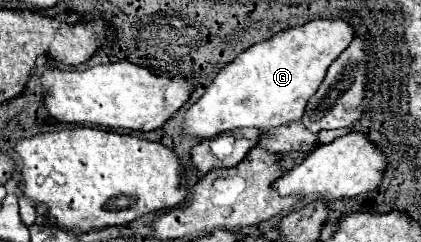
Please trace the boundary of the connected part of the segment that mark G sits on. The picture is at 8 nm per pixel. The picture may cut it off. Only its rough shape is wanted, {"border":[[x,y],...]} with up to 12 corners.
{"border":[[316,19],[252,45],[186,111],[198,139],[298,121],[354,39]]}

